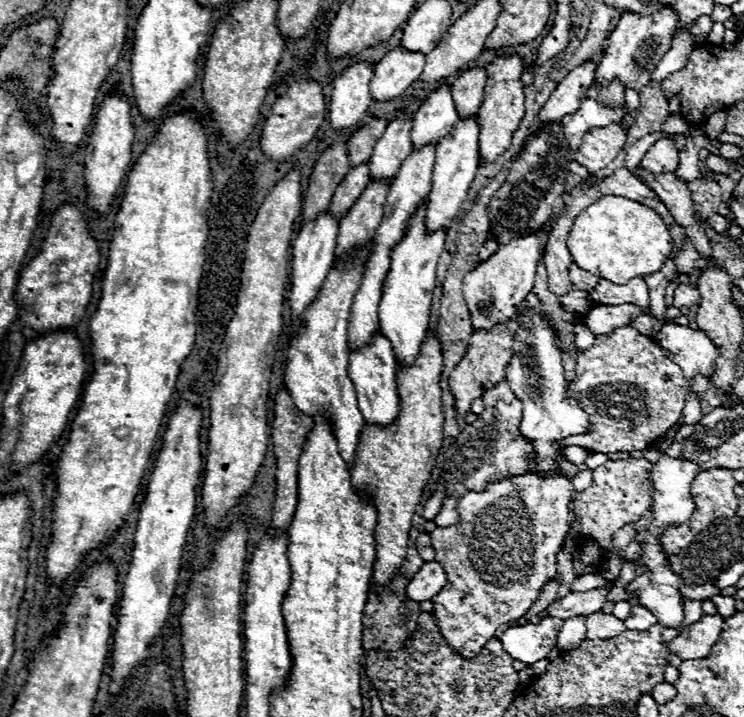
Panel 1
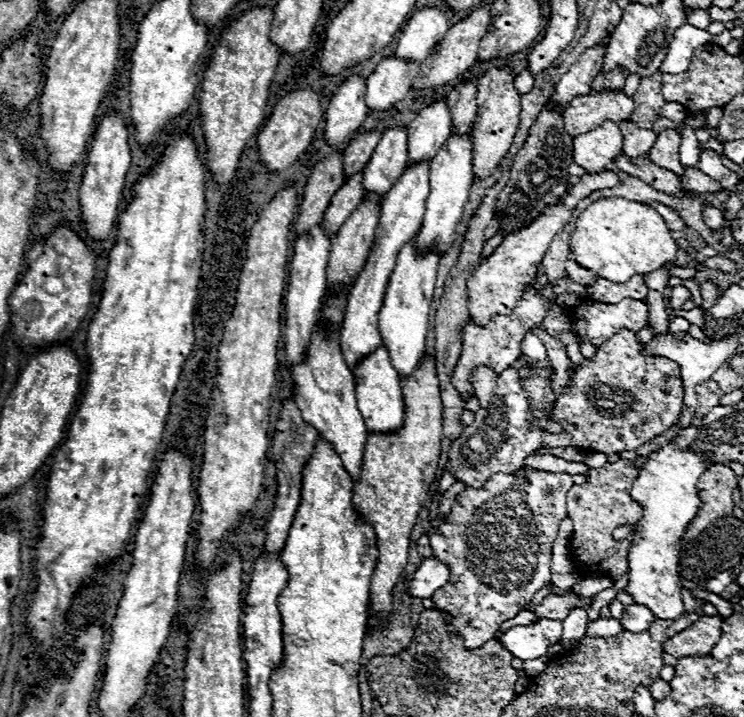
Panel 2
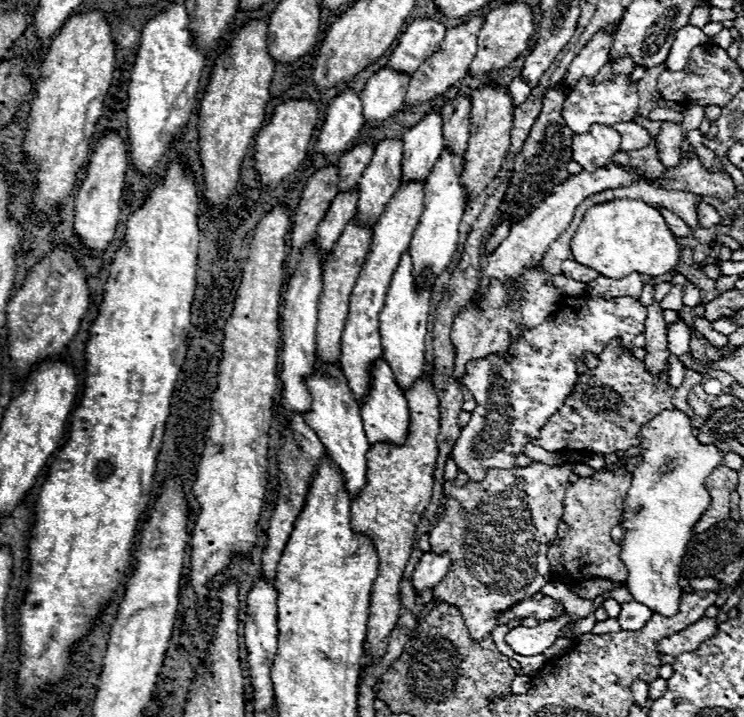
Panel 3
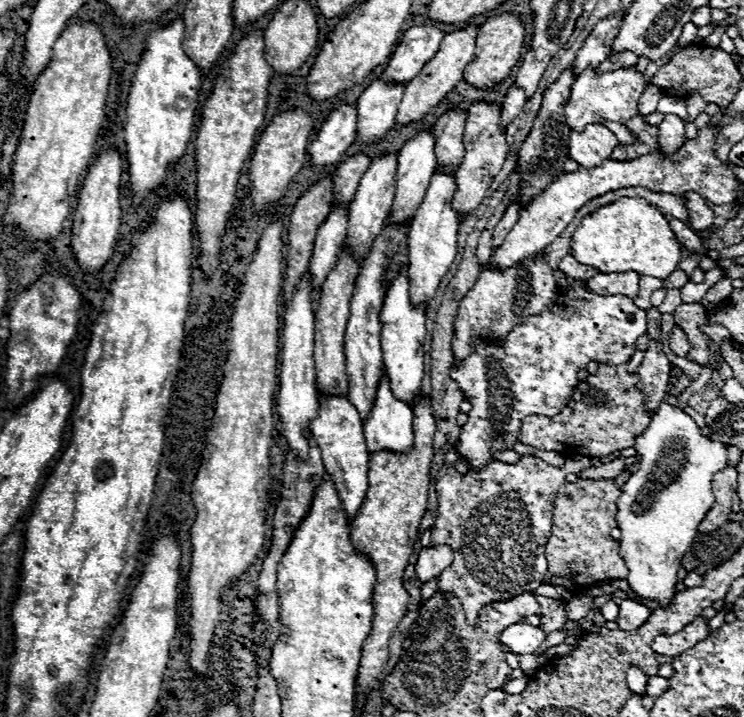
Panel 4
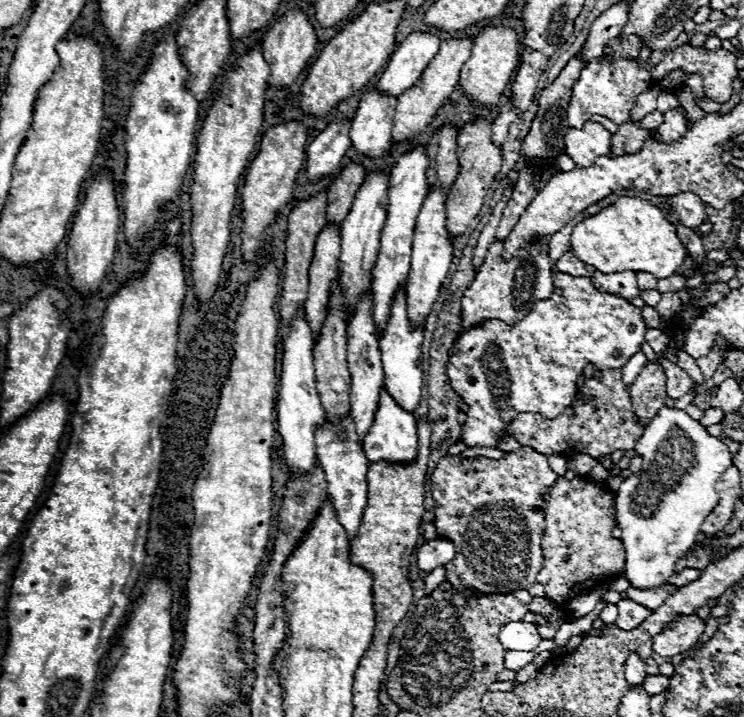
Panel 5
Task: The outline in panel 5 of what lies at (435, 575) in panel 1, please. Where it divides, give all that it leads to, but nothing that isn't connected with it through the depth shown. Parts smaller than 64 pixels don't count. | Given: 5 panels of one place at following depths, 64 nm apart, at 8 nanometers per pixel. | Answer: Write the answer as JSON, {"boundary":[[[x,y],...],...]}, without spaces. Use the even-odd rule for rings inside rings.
{"boundary":[[[434,538],[428,540],[424,546],[418,548],[418,568],[424,570],[426,574],[432,572],[436,566],[446,564],[452,560],[456,554],[456,546],[448,538]]]}

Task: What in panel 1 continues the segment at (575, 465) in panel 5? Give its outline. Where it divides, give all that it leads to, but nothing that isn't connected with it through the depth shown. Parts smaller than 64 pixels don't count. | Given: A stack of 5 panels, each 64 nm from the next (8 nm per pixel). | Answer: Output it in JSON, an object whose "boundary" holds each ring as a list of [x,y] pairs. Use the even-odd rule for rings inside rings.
{"boundary":[[[526,472],[522,476],[504,478],[500,482],[492,482],[484,492],[464,494],[456,508],[460,520],[454,526],[438,526],[430,532],[436,562],[444,566],[444,572],[448,576],[444,590],[432,598],[434,616],[448,644],[460,650],[464,658],[476,656],[482,646],[494,638],[498,626],[524,616],[530,610],[532,602],[538,598],[544,584],[554,580],[556,552],[568,534],[566,520],[570,516],[568,500],[572,490],[572,480],[566,476],[540,476],[536,472]]]}

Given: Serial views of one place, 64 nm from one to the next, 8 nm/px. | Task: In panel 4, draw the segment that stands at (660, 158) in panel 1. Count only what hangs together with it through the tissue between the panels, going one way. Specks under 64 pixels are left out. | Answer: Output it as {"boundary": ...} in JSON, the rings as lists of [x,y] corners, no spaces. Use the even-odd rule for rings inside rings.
{"boundary":[[[666,114],[664,120],[658,124],[658,144],[666,154],[676,152],[684,144],[684,122],[676,114]]]}

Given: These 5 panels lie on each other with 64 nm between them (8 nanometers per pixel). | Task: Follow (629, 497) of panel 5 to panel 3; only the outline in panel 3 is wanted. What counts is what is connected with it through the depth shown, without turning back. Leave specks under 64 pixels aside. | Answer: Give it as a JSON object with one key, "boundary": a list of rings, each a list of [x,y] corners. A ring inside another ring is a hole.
{"boundary":[[[664,410],[640,430],[642,462],[632,472],[632,484],[624,498],[622,560],[628,568],[626,588],[662,616],[674,616],[680,606],[680,560],[692,538],[692,528],[706,512],[710,496],[706,478],[722,466],[724,452],[716,444],[700,444],[692,434],[692,420],[680,410]]]}

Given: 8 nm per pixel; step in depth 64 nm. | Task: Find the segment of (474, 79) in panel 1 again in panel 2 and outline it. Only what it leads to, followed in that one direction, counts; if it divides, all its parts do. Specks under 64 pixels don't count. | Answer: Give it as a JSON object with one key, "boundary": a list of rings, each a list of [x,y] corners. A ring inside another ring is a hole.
{"boundary":[[[458,84],[446,96],[448,110],[452,116],[452,134],[466,136],[476,118],[476,88],[474,84]]]}

